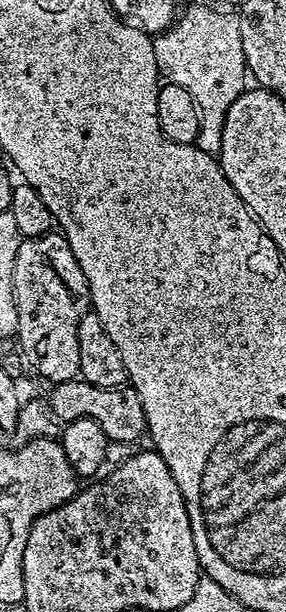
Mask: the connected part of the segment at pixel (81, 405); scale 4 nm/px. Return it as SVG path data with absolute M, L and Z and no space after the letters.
M84 380L59 382L52 387L53 390L47 399L49 413L58 423L75 422L80 418L89 418L99 424L101 430L109 438L110 443L123 444L133 442L146 433L146 416L141 407L138 394L132 387L125 386L120 389L101 389Z

